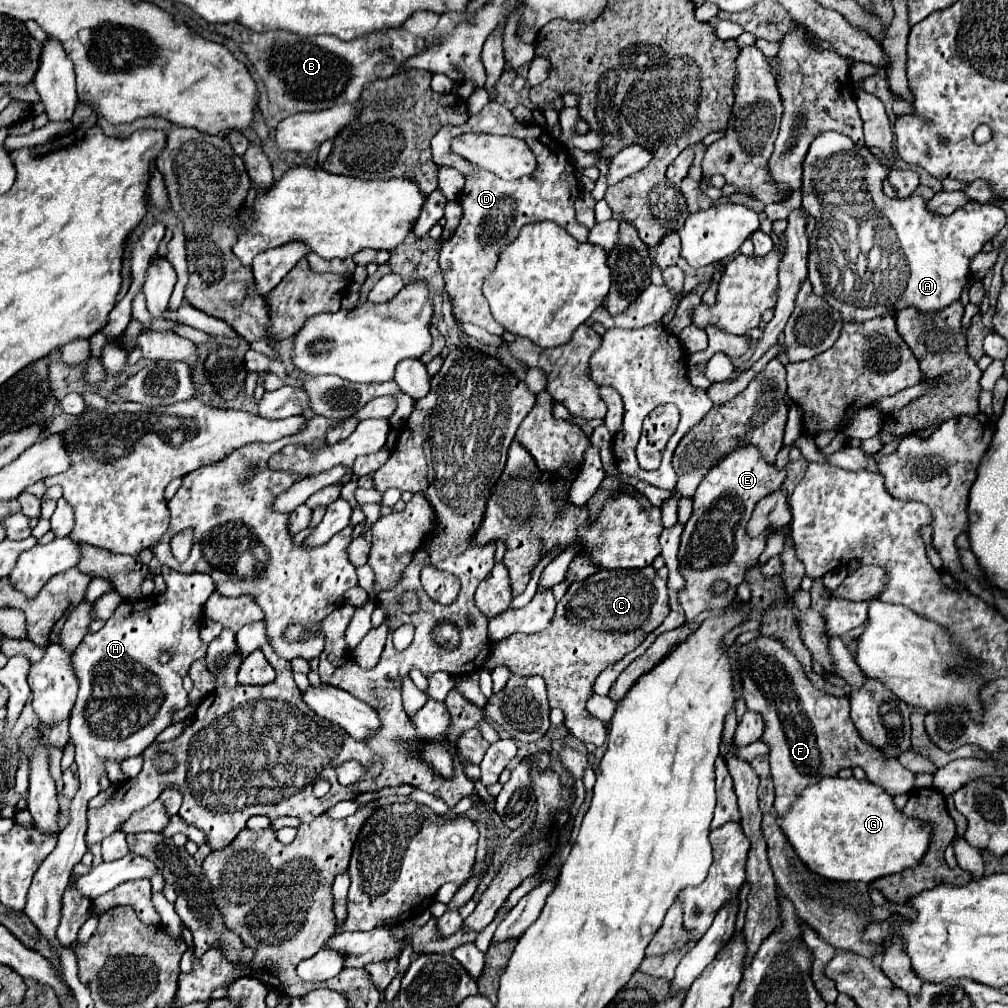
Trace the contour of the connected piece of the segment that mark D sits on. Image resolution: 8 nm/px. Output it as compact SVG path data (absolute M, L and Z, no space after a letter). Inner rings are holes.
M489 102L477 116L471 116L463 126L443 126L431 140L433 162L439 166L453 166L465 176L465 188L459 196L459 204L463 208L463 218L457 232L441 244L439 250L439 268L445 280L445 290L453 302L453 312L457 320L471 322L475 326L485 328L491 334L503 336L503 326L499 326L491 312L489 302L485 300L481 288L499 262L499 254L505 246L515 242L519 230L525 224L549 220L557 226L565 228L577 242L587 242L589 230L575 220L575 200L579 196L579 180L575 166L569 160L569 152L555 140L543 126L525 124L513 118L513 114L497 102ZM473 132L478 134L509 135L521 138L537 156L537 168L533 174L523 176L519 180L501 180L499 176L481 170L479 166L463 160L461 156L451 152L451 140L458 135Z

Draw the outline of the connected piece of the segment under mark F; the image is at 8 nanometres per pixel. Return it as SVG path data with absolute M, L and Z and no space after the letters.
M759 636L757 640L741 646L737 650L737 656L739 656L741 678L743 678L745 704L751 712L759 712L765 722L765 732L763 732L761 742L765 742L769 746L771 776L773 776L773 784L775 784L775 806L773 808L779 818L783 814L787 814L787 810L791 808L795 798L799 798L799 794L809 784L815 784L829 774L837 776L837 770L841 770L841 768L861 766L865 770L867 778L871 782L879 784L881 788L885 788L891 796L913 790L913 772L903 768L895 758L883 758L883 754L879 750L875 750L869 742L863 742L863 738L859 738L859 732L855 730L851 716L849 716L847 696L837 698L837 696L831 696L823 690L817 690L807 680L801 664L795 660L795 656L785 646L781 646L781 642L777 642L773 638Z

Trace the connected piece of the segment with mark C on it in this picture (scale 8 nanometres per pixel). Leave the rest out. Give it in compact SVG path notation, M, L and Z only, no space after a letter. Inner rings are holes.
M653 566L639 570L601 570L599 574L569 586L567 594L559 600L547 630L541 630L539 634L511 634L511 638L497 642L485 660L483 670L507 664L513 674L541 676L545 680L550 707L563 710L565 726L571 734L583 742L603 746L607 736L605 726L585 710L593 680L609 664L635 650L645 636L663 622L667 612L667 582L655 574Z

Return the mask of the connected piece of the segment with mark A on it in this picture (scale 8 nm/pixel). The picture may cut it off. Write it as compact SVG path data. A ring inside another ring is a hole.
M839 132L819 134L811 142L803 162L803 208L817 220L809 238L809 282L813 280L813 292L835 308L843 322L867 322L869 318L897 314L909 306L921 314L947 308L959 300L963 288L971 282L973 274L969 264L975 254L1005 226L1005 210L997 204L967 202L967 206L957 212L939 216L927 210L927 200L921 196L887 198L883 194L885 178L887 166L873 156L867 146L859 146ZM863 224L869 224L869 228L863 230Z

